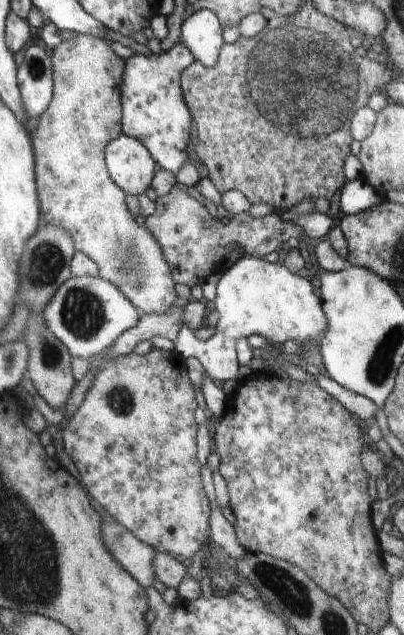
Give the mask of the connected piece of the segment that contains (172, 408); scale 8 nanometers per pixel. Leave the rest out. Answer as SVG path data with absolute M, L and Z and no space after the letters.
M157 348L150 350L145 356L139 356L134 352L130 355L116 358L101 367L95 375L93 384L85 393L84 401L76 408L72 415L67 418L67 424L62 429L64 438L64 450L68 452L70 460L76 464L80 480L84 482L86 492L116 520L123 528L126 528L137 540L149 545L156 553L165 553L170 556L184 556L190 559L195 552L206 544L209 538L209 517L211 508L206 497L203 482L201 480L200 465L197 460L197 431L195 411L198 409L196 392L188 376L186 359L176 350L164 351Z

